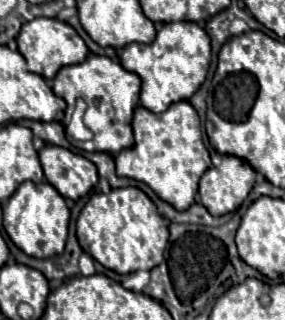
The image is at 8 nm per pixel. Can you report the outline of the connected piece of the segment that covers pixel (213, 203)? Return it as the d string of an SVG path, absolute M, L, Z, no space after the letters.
M220 155L221 161L216 164L218 166L213 164L212 168L208 168L204 172L204 176L200 178L200 202L212 216L222 216L222 214L234 212L244 202L248 192L252 190L254 178L256 178L256 172L252 170L252 166L246 160L240 160L236 156Z

